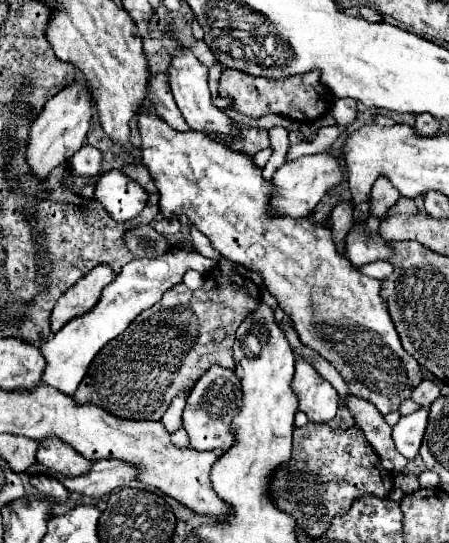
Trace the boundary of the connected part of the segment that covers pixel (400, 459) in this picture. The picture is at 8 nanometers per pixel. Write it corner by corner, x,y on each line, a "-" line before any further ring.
347,395
347,401
343,403
351,411
355,425
365,433
365,439
375,449
375,453
381,459
391,459
395,463
395,471
403,471
407,465
407,459
395,449
391,427
385,423
383,415
375,409
375,405
353,395

